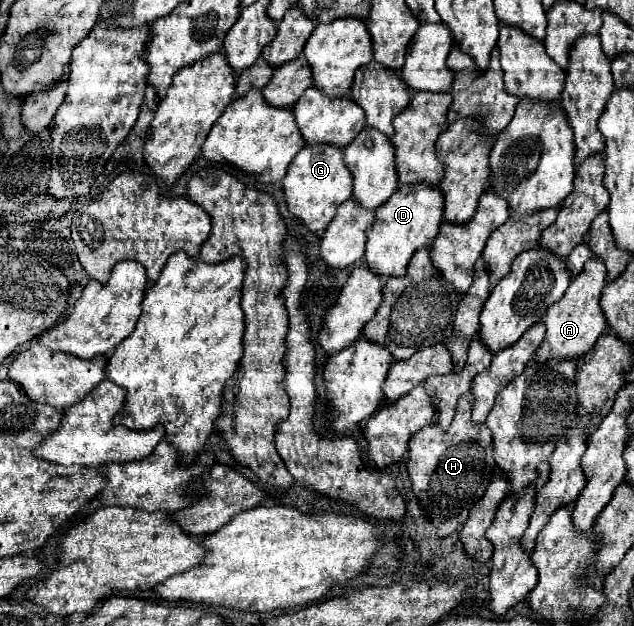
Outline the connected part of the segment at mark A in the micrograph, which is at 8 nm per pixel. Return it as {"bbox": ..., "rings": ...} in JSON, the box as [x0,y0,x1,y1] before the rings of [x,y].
{"bbox":[533,258,607,364],"rings":[[[591,258],[585,264],[585,270],[571,280],[567,294],[563,294],[563,298],[559,302],[555,302],[547,308],[547,314],[543,316],[547,332],[545,332],[545,340],[541,342],[541,346],[535,352],[535,358],[533,358],[535,364],[547,364],[551,360],[557,360],[557,362],[559,360],[577,360],[595,346],[597,338],[607,330],[607,320],[599,306],[601,290],[607,284],[605,276],[607,276],[607,270],[603,270],[603,264],[595,262],[595,258]]]}

